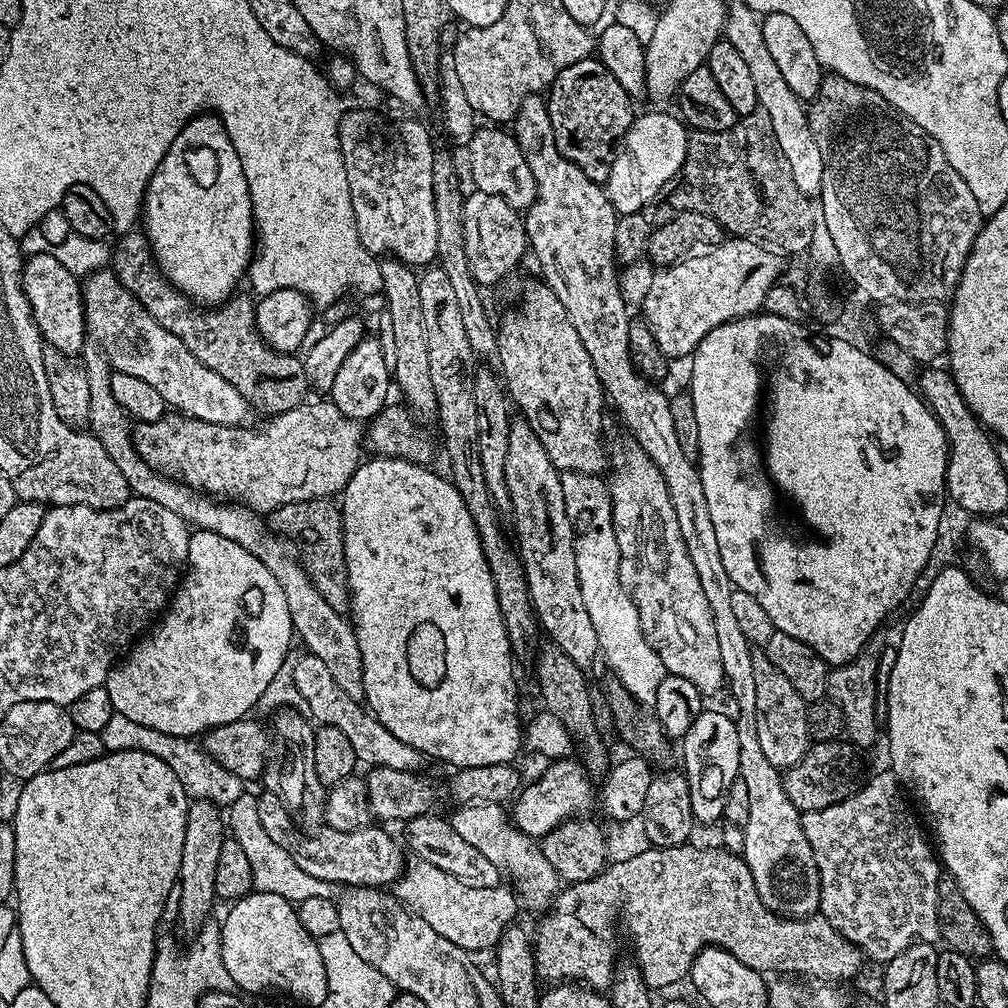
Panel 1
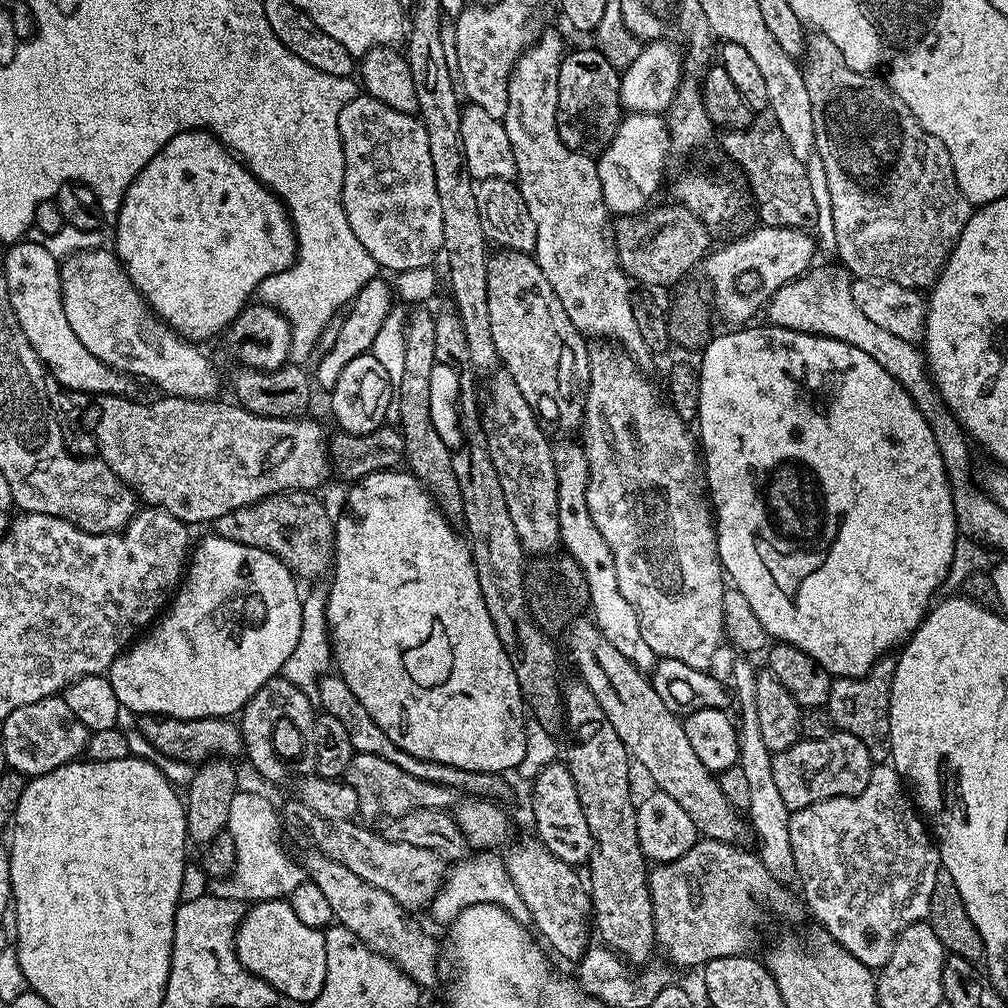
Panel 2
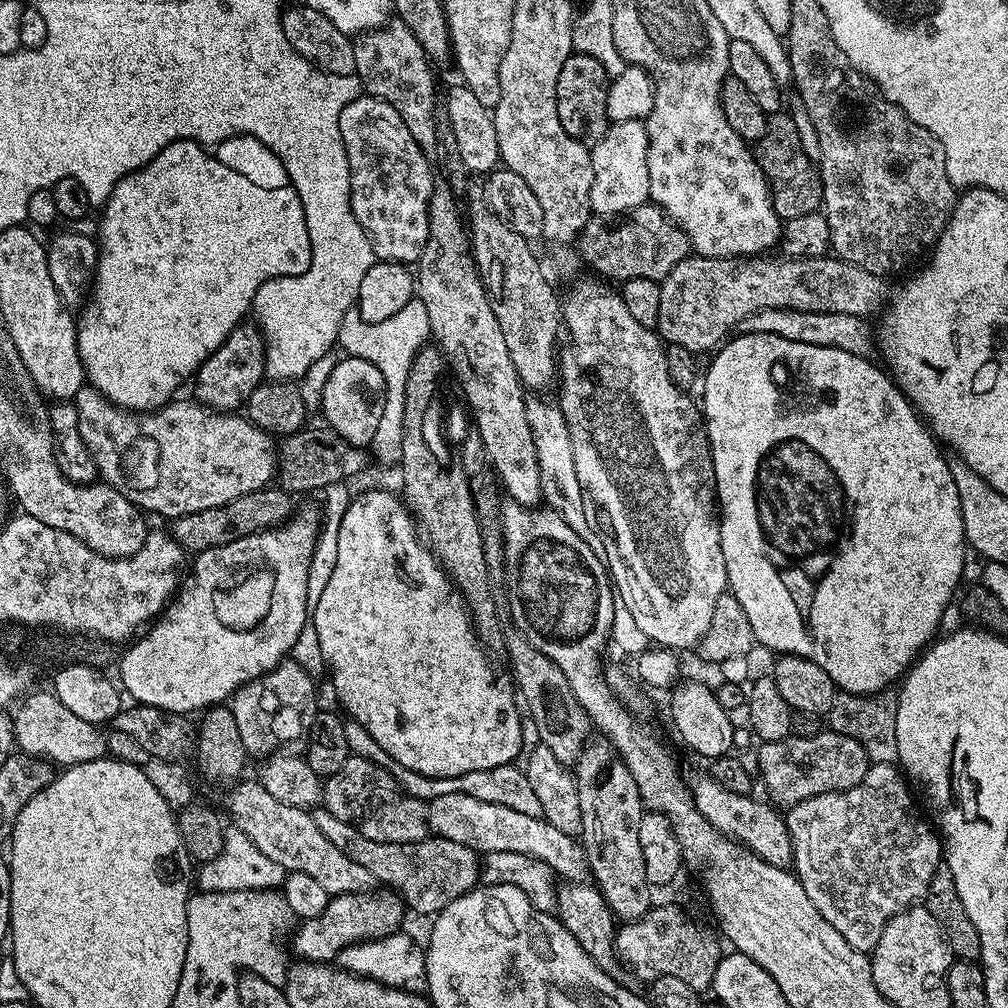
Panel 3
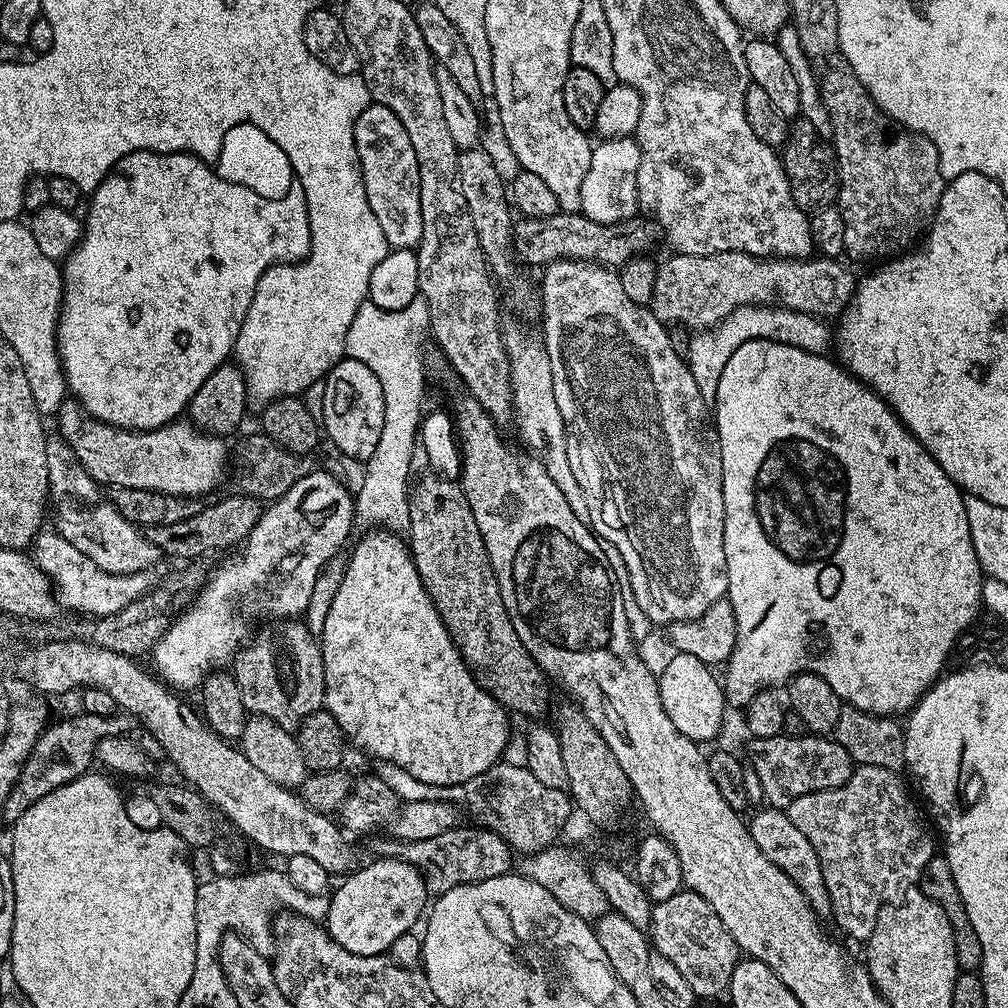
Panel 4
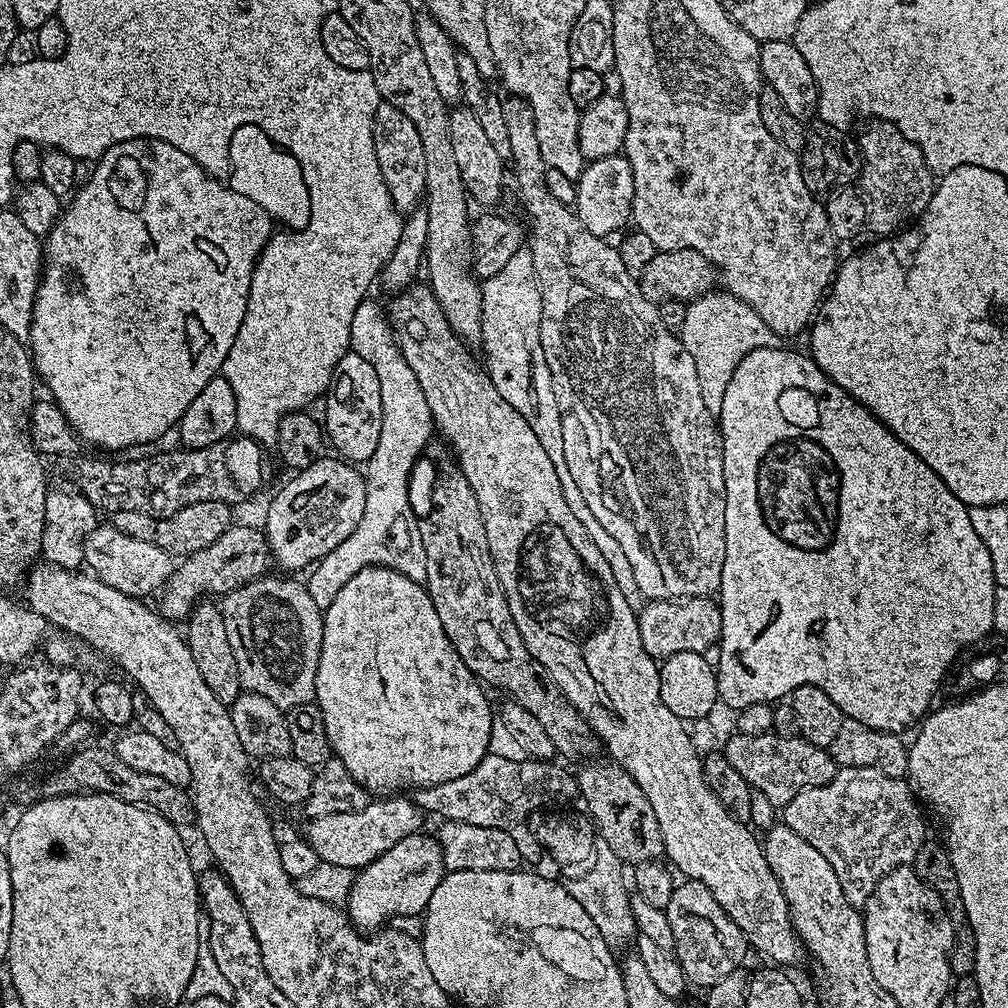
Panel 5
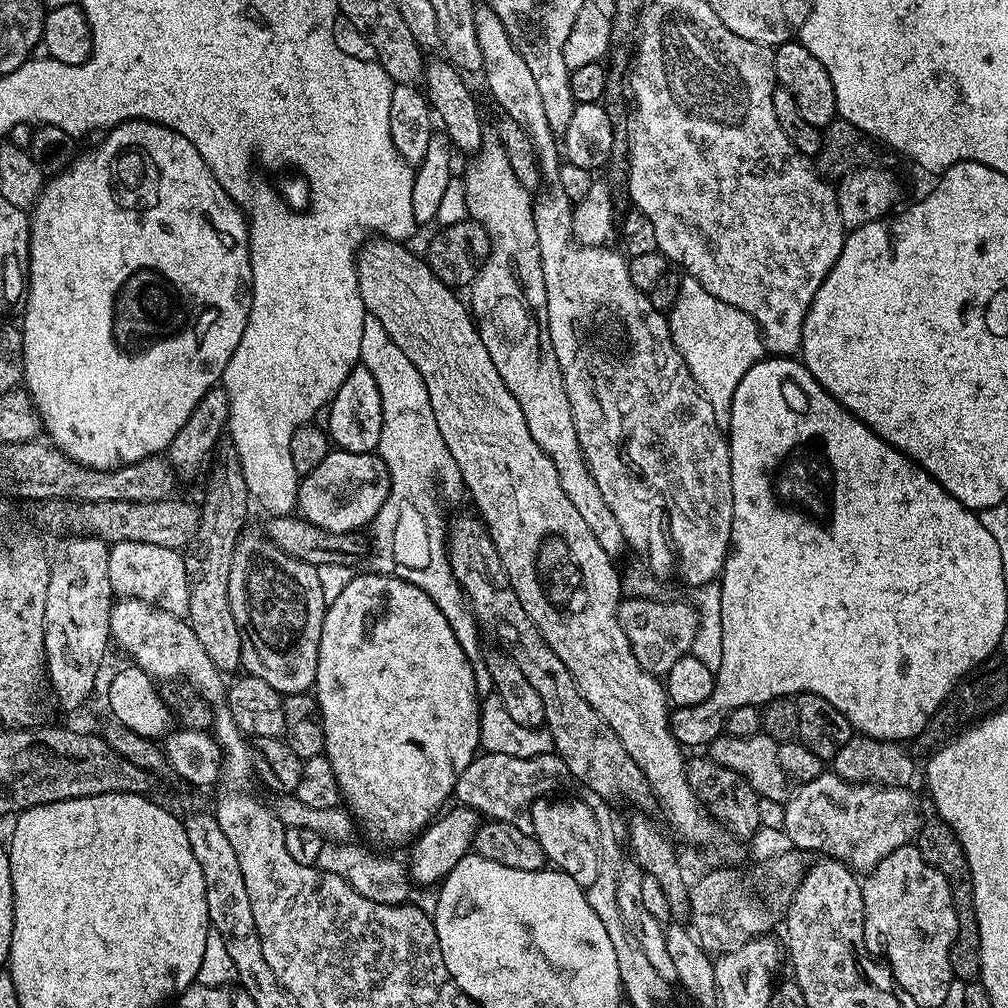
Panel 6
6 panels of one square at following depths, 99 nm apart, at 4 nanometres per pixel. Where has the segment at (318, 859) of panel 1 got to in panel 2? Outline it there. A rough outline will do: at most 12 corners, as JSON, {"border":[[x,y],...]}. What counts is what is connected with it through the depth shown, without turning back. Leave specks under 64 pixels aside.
{"border":[[296,802],[282,816],[405,910],[442,883],[436,850],[390,842],[363,823]]}

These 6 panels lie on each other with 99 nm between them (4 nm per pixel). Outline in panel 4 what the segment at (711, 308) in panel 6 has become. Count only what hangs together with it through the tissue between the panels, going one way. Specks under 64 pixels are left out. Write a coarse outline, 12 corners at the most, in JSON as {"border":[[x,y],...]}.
{"border":[[747,304],[688,341],[702,398],[742,342],[820,344],[825,321],[792,308]]}

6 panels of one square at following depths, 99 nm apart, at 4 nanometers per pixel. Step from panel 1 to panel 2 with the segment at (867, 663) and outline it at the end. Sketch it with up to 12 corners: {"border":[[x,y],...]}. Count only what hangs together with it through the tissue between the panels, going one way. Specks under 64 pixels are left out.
{"border":[[895,655],[833,679],[833,725],[876,762],[890,756]]}

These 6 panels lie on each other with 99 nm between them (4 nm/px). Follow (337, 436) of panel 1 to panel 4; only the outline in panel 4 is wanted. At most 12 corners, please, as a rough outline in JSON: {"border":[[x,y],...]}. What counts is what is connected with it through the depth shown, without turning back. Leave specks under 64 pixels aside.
{"border":[[69,398],[58,434],[101,486],[204,496],[228,448],[191,422],[136,432]]}

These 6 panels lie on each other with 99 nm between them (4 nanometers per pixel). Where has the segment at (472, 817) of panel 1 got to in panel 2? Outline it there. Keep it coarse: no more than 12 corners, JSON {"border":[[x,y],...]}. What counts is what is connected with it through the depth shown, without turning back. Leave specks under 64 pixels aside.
{"border":[[538,842],[502,859],[560,956],[590,947],[592,898],[581,873]]}

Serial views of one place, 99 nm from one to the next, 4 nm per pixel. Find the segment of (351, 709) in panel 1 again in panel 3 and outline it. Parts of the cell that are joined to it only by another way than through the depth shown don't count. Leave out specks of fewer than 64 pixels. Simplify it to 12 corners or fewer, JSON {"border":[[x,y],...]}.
{"border":[[345,723],[352,755],[374,762],[429,802],[468,794],[540,816],[528,777],[512,764],[439,780],[394,762],[370,730]]}

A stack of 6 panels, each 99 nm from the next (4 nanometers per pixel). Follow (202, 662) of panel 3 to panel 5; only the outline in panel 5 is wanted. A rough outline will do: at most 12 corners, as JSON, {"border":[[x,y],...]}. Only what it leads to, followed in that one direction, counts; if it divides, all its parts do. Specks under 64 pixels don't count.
{"border":[[344,460],[299,469],[268,508],[272,559],[296,574],[368,511]]}

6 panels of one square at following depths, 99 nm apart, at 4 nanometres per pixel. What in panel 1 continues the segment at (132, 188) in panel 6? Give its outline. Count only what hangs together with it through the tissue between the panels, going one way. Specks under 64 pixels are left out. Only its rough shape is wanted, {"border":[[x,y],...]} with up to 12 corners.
{"border":[[215,114],[170,142],[144,195],[160,272],[231,300],[258,244]]}

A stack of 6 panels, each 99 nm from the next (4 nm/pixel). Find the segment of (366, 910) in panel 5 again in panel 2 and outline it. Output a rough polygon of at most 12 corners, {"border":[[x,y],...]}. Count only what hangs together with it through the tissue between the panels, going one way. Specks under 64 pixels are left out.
{"border":[[287,899],[253,903],[236,957],[285,999],[318,997],[325,933]]}

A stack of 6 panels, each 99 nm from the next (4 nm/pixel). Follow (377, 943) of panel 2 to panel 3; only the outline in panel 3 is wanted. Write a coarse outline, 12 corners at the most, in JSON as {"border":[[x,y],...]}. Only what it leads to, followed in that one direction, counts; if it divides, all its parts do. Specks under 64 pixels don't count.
{"border":[[255,779],[231,789],[231,823],[286,872],[331,897],[377,880],[346,858],[307,808]]}

